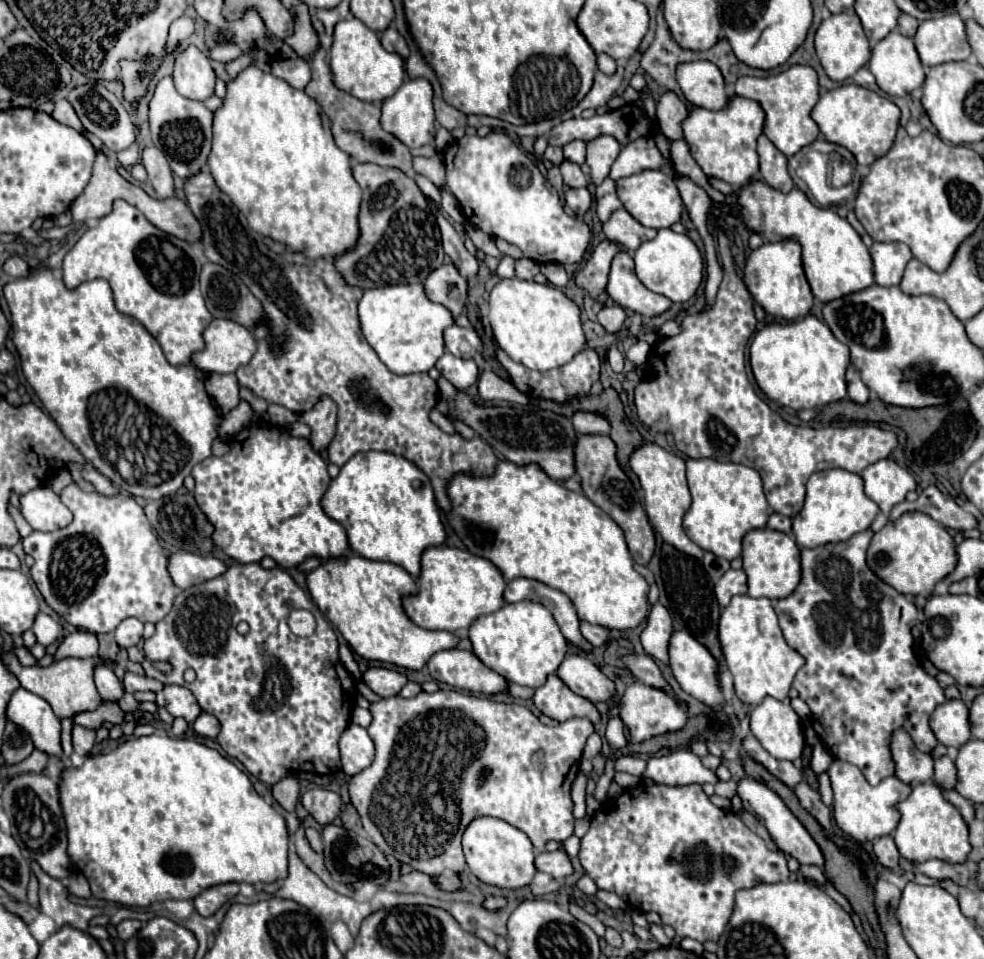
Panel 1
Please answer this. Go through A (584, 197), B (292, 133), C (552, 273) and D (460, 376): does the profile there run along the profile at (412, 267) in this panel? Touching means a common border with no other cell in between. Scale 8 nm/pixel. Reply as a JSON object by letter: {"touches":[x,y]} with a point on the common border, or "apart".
{"A":"apart","B":{"touches":[358,223]},"C":"apart","D":"apart"}

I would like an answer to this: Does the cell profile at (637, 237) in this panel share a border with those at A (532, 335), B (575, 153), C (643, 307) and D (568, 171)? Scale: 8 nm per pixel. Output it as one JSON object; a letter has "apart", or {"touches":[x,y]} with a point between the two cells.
{"A":"apart","B":"apart","C":{"touches":[626,250]},"D":"apart"}

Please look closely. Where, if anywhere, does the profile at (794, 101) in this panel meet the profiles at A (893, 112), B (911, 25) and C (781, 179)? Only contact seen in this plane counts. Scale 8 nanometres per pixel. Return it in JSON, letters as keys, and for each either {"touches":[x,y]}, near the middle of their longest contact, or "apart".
{"A":{"touches":[811,113]},"B":"apart","C":{"touches":[776,146]}}

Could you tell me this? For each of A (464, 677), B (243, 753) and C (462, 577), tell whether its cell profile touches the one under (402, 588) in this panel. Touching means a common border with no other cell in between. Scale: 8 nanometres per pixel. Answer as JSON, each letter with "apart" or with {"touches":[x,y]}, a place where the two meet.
{"A":{"touches":[438,652]},"B":{"touches":[321,610]},"C":{"touches":[413,620]}}

